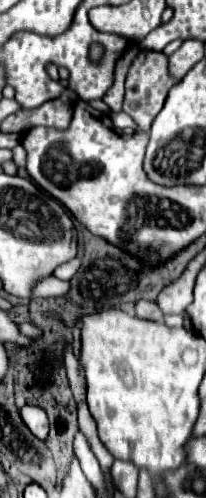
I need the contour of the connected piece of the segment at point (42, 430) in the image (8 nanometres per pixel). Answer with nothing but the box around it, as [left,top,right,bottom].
[20,406,48,440]

